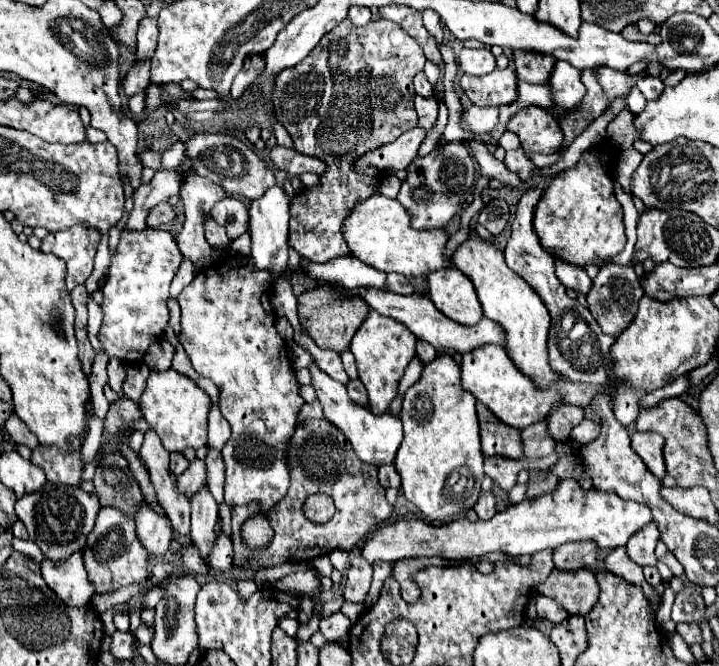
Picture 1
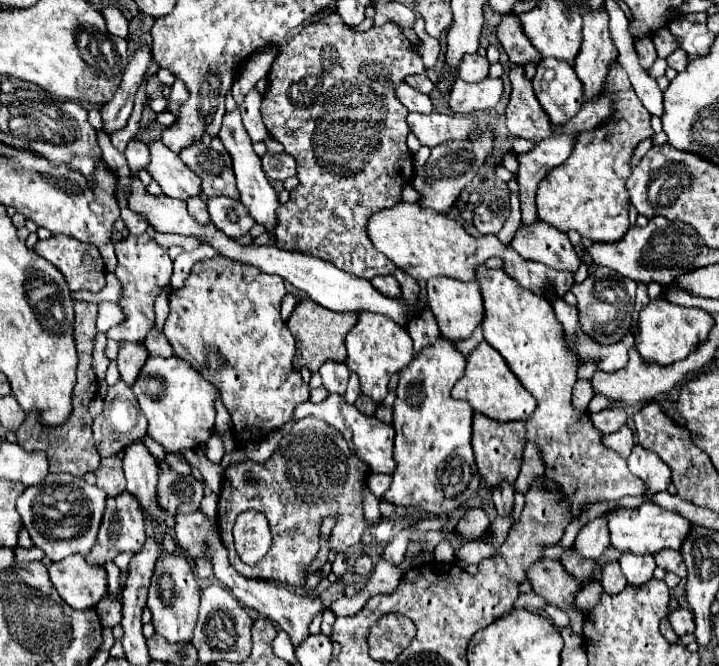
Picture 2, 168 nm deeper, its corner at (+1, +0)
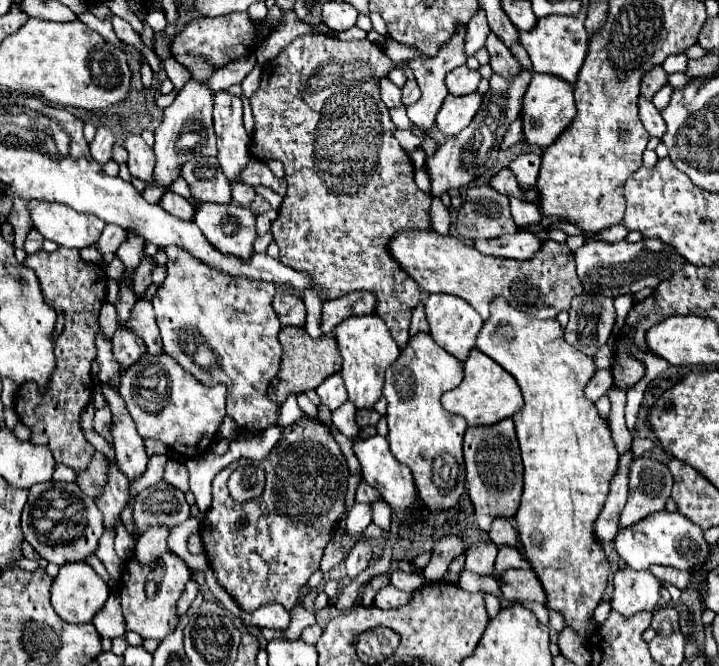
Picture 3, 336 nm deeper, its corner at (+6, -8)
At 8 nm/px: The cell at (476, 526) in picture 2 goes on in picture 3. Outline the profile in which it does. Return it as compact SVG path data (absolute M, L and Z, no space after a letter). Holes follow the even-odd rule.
M449 535L449 537L439 539L439 541L435 543L433 553L431 553L429 565L423 569L425 579L427 579L429 583L441 581L443 575L445 575L445 571L447 571L447 567L449 567L449 563L451 563L457 555L461 555L463 551L465 551L465 547L463 547L463 541L461 541L459 537Z

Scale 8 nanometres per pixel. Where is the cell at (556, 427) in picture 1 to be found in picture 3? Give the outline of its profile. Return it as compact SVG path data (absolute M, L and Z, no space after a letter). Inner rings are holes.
M599 369L587 387L587 397L591 401L597 401L601 395L605 395L611 389L611 385L613 385L611 369Z

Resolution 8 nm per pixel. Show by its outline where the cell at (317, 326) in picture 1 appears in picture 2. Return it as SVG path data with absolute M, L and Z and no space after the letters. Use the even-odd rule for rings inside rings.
M304 299L296 305L288 319L288 329L296 339L296 355L294 355L294 367L306 367L310 371L318 371L318 367L324 361L346 361L346 345L344 339L350 333L350 329L356 325L358 313L336 313L328 311L322 305L314 303L312 299Z

